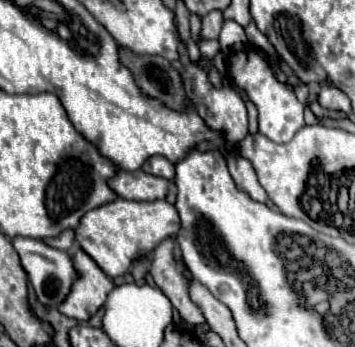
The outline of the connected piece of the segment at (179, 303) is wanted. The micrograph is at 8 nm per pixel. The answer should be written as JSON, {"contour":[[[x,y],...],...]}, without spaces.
{"contour":[[[165,240],[155,248],[151,262],[153,282],[169,296],[173,308],[181,314],[181,318],[189,324],[203,324],[205,318],[195,302],[189,298],[189,280],[185,278],[185,264],[175,258],[175,240]]]}

